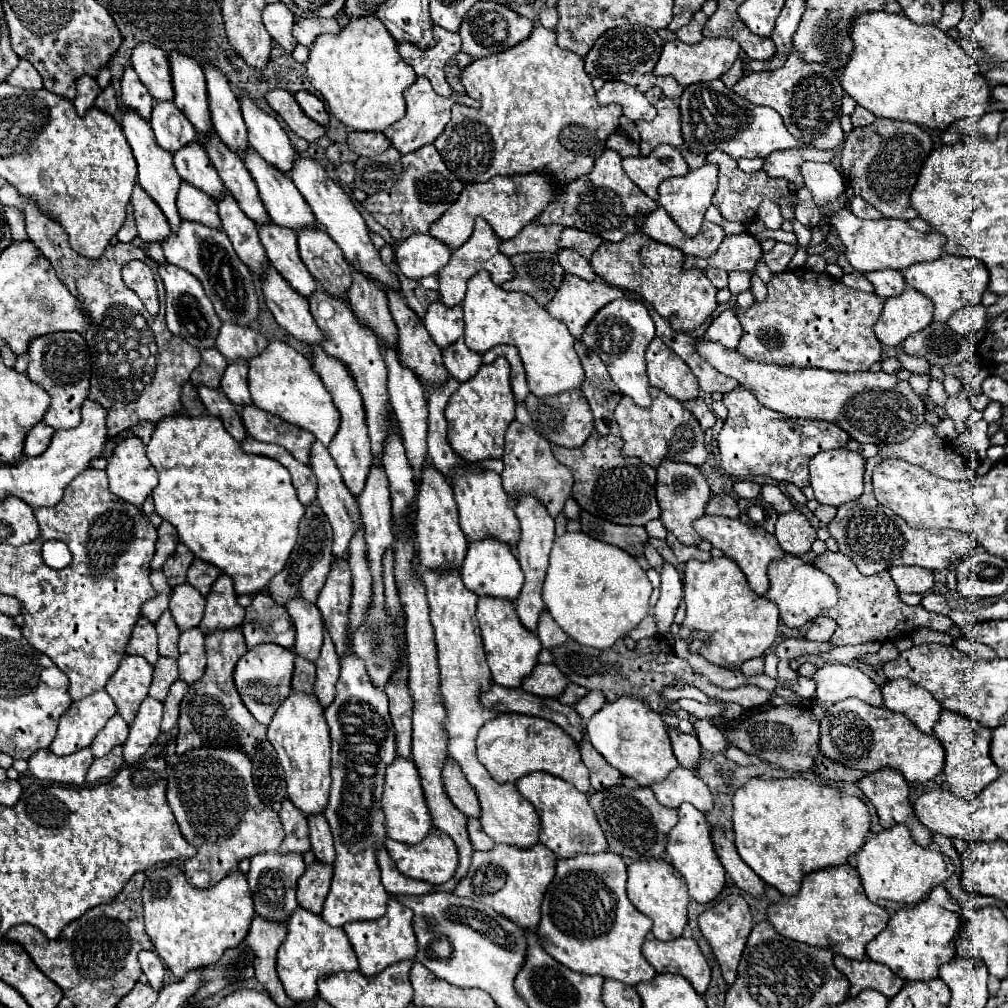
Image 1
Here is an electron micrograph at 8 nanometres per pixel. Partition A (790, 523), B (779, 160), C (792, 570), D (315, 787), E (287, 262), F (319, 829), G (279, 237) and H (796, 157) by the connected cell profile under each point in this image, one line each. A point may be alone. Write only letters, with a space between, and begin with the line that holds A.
A
B H
C
D
E G
F

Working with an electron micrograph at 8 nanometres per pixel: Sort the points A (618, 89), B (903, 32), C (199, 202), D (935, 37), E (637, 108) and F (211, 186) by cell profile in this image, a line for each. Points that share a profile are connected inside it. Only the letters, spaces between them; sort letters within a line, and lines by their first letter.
A E
B D
C
F

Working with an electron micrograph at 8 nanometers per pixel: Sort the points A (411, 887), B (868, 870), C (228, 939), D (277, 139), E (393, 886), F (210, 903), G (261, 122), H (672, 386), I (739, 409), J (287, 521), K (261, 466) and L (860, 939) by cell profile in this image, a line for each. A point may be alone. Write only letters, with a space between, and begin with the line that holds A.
A E
B
C F
D G
H
I
J K
L

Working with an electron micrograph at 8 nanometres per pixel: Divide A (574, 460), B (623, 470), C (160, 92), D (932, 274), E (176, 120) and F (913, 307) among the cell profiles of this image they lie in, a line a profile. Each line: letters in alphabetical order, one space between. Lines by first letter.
A B
C
D
E
F

